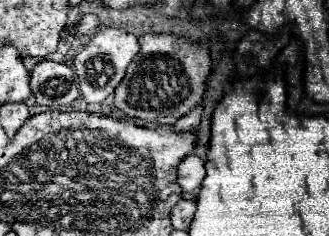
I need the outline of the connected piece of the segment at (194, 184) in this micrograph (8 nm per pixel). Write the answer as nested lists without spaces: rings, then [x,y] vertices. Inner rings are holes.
[[[186,155],[186,159],[182,159],[182,163],[178,165],[176,179],[178,179],[178,185],[182,187],[184,193],[192,193],[192,191],[200,189],[204,175],[206,175],[204,161],[196,155]]]

